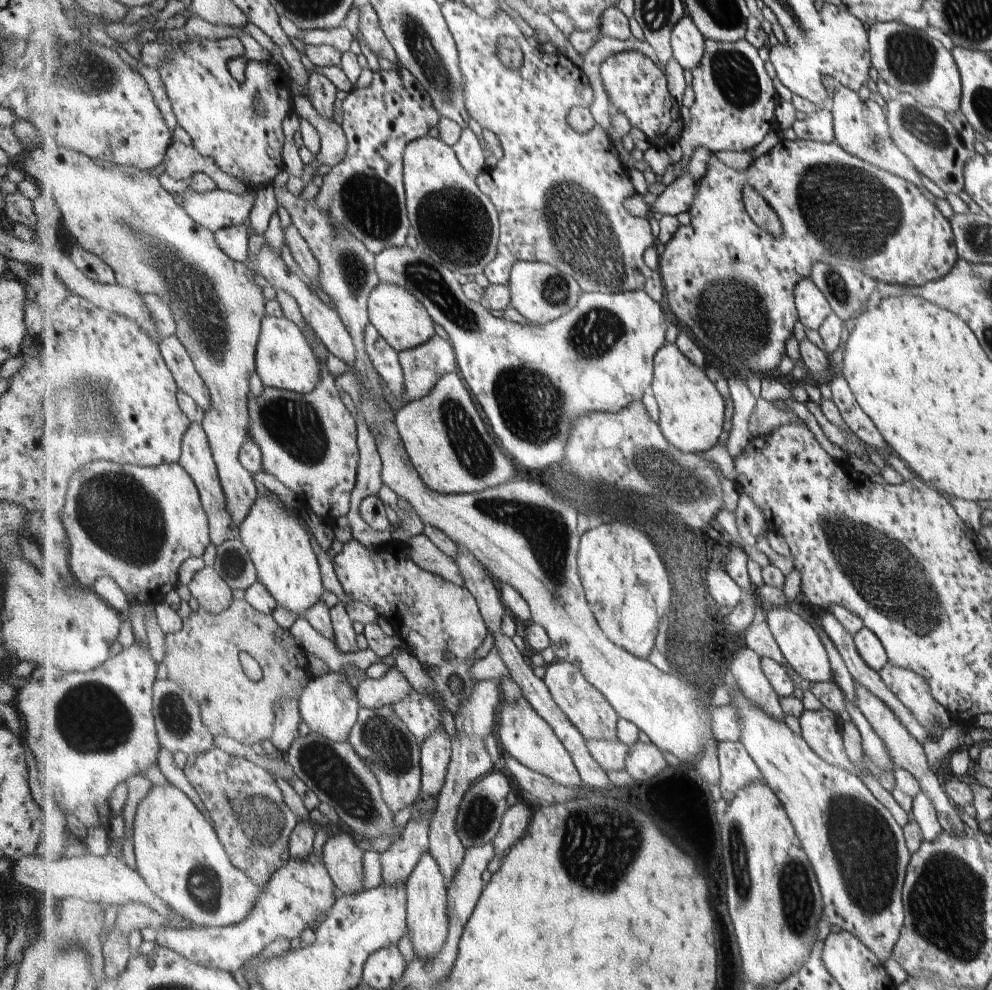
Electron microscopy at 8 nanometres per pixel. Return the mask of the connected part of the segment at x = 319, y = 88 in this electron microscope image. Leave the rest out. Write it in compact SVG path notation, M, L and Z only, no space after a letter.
M313 72L308 82L308 96L321 116L334 120L337 87L327 76Z

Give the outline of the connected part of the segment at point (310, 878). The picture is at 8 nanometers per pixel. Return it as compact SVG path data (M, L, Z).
M311 853L305 858L288 860L264 885L261 899L254 904L254 911L241 923L230 927L175 927L166 925L156 934L157 944L170 948L196 963L218 968L227 972L237 972L279 938L299 938L313 922L324 923L329 916L337 896L331 873L327 870L323 856Z

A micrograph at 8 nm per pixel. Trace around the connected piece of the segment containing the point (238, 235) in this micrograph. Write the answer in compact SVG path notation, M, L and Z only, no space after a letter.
M238 224L217 230L214 234L218 252L226 252L227 256L230 256L233 260L247 263L250 228L245 224Z

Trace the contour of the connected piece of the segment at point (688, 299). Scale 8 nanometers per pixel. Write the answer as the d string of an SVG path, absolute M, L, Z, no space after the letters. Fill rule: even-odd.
M782 136L780 141L768 153L761 155L754 159L752 163L744 170L735 170L726 166L715 156L715 153L709 152L707 160L707 168L699 182L699 194L695 197L694 205L690 210L692 216L691 225L681 226L675 233L675 236L666 245L660 247L659 256L659 270L662 273L664 284L666 285L666 294L668 296L668 304L671 311L675 314L676 318L688 326L692 333L696 336L697 340L708 348L711 352L715 352L719 358L733 362L733 371L737 374L747 376L750 373L757 373L761 377L777 376L777 366L781 362L781 358L787 352L787 340L791 335L795 334L797 321L799 320L798 308L796 305L795 287L801 279L807 277L811 278L810 272L813 264L818 262L826 263L841 263L851 264L861 272L867 273L878 279L881 286L886 283L890 285L904 285L905 287L920 287L925 283L930 283L936 278L941 279L950 270L951 267L957 262L955 254L955 247L953 245L953 236L949 228L950 221L941 215L941 212L935 205L921 192L919 189L908 180L899 178L893 173L880 169L851 153L848 153L837 140L833 142L821 142L805 140L797 137L796 139L788 139ZM771 182L785 182L789 184L789 192L781 194L777 202L771 202L771 206L777 210L777 214L781 217L784 224L784 233L777 238L767 231L764 231L754 220L751 218L749 211L743 204L743 196L741 195L741 188L743 186L751 185L759 194L767 198L767 190L771 186Z

